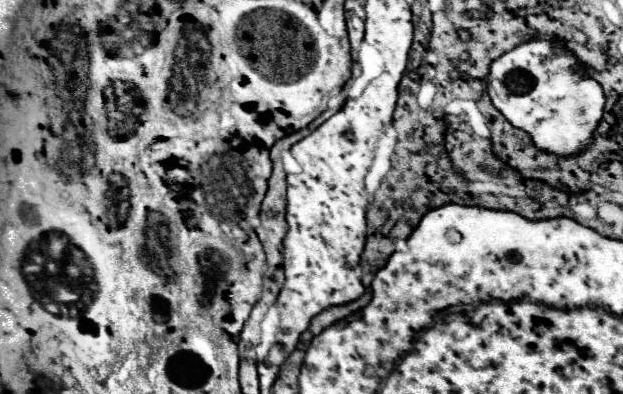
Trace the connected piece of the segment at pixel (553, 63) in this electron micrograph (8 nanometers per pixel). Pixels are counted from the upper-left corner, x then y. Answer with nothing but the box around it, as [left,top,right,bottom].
[487,33,605,157]

